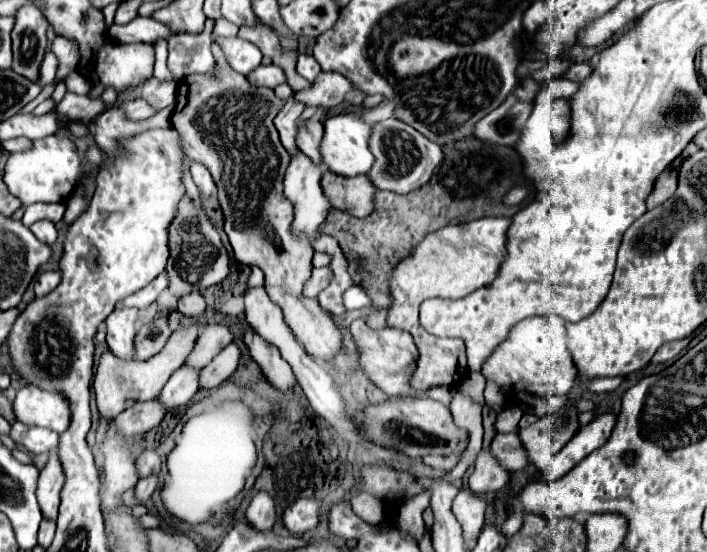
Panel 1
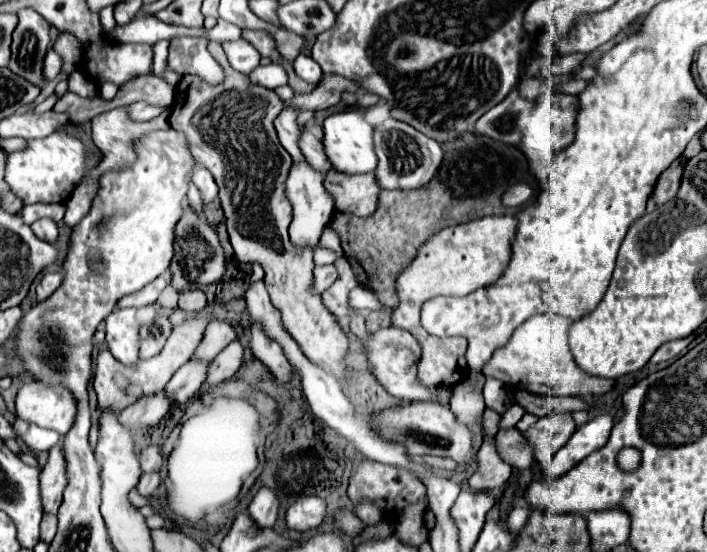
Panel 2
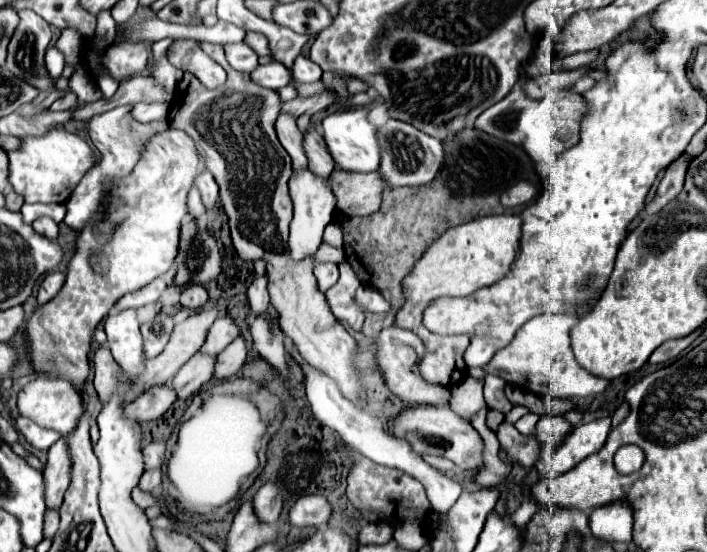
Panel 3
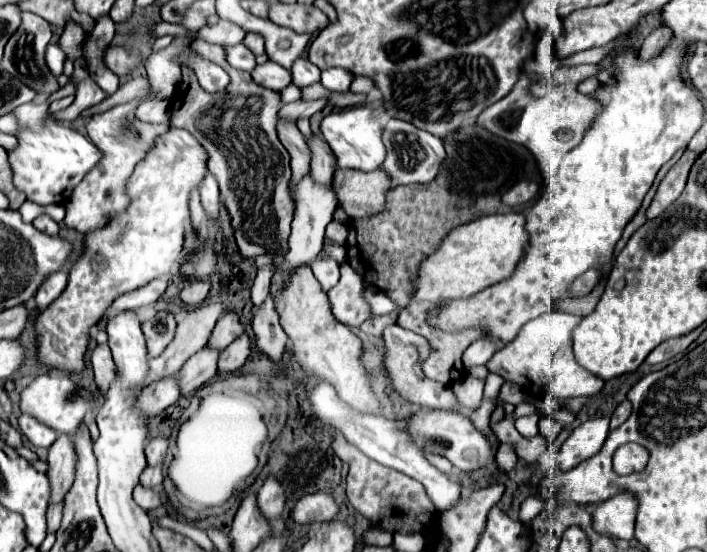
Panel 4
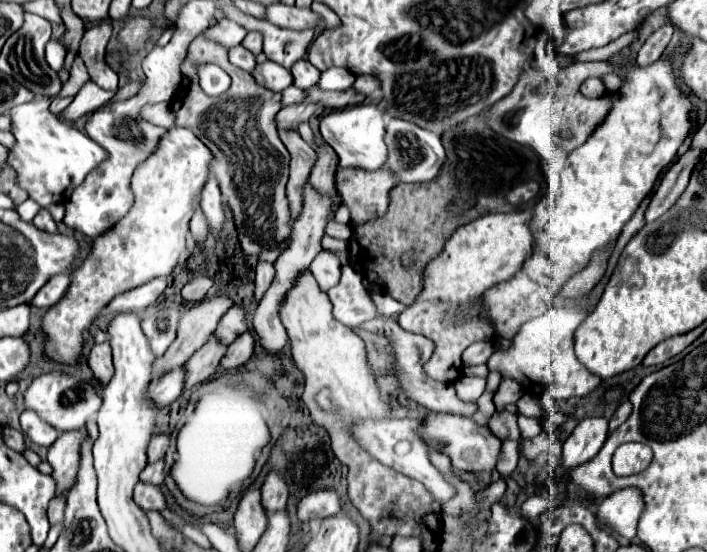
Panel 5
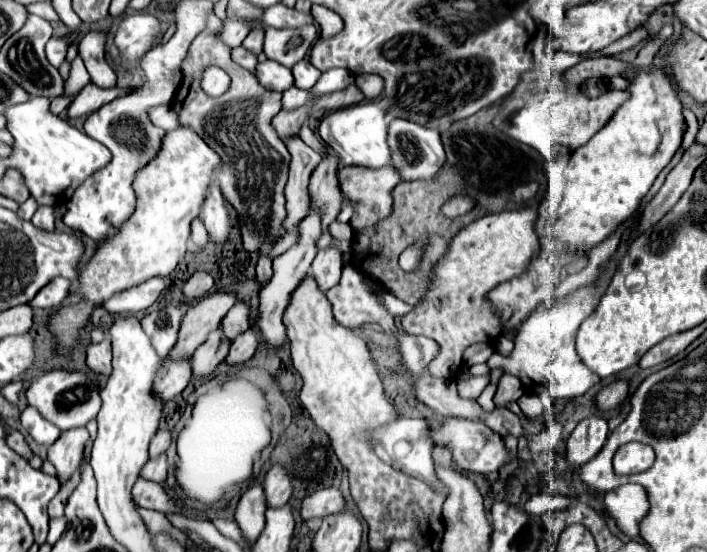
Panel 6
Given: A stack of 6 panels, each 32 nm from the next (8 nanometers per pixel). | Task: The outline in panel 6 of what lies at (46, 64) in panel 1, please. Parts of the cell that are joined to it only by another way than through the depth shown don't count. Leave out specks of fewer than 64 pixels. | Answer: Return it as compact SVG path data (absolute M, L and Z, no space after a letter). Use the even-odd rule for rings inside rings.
M54 38L46 44L46 56L50 60L52 66L60 66L62 60L66 58L66 50L68 50L68 40L66 38Z

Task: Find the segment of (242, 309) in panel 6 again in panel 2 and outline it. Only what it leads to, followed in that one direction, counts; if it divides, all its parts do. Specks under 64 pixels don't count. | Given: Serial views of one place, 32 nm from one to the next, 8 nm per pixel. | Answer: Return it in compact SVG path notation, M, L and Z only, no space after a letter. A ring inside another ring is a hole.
M212 320L212 324L208 324L208 328L204 332L204 340L202 340L200 348L196 350L194 358L212 360L234 338L236 338L236 330L234 330L234 326L230 322L226 322L226 320Z

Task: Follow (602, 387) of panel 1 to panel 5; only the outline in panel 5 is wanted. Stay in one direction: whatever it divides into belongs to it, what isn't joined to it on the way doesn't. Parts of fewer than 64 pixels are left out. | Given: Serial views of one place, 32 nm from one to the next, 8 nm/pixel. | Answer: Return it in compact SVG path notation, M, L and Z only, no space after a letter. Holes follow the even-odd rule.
M550 306L544 314L522 324L518 334L512 338L510 350L498 349L487 362L490 370L498 370L502 376L518 380L528 392L548 390L554 400L566 400L572 396L586 396L602 380L592 374L574 354L574 332L588 316L586 306Z

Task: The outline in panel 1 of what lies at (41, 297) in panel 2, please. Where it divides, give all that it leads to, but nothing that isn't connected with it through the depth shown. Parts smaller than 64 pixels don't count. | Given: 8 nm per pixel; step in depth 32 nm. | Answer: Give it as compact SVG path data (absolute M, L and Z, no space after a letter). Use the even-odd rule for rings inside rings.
M44 272L40 278L38 278L38 282L36 282L36 286L34 286L34 290L36 290L36 296L38 298L44 298L46 294L50 294L58 284L60 284L60 272Z

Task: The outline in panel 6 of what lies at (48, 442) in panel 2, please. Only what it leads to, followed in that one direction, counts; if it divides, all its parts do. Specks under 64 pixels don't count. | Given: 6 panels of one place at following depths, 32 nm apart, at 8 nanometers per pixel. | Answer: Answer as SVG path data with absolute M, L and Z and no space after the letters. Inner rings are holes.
M26 406L26 410L20 416L22 426L30 432L30 436L44 446L52 446L56 442L56 438L60 436L60 428L56 428L54 424L50 424L44 416L40 416L40 412L32 406Z

